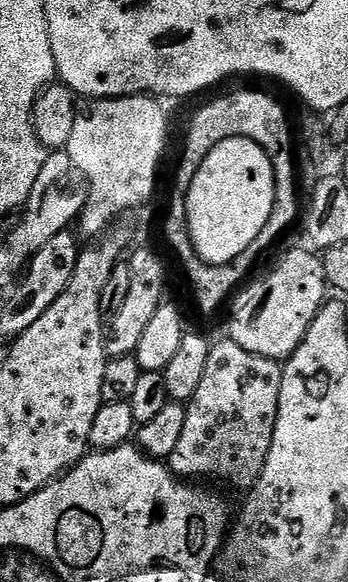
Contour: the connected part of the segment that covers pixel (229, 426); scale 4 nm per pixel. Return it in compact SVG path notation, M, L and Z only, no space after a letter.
M224 337L221 343L213 342L210 361L206 364L206 374L198 385L198 393L194 393L194 397L186 404L186 426L182 428L182 437L170 460L172 474L184 481L209 479L212 483L225 483L241 493L251 491L252 486L260 480L266 457L270 457L281 389L282 367L277 360L258 357L258 353L242 349L242 345L238 345L230 337Z

